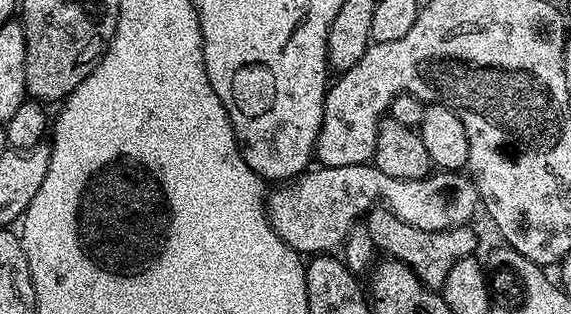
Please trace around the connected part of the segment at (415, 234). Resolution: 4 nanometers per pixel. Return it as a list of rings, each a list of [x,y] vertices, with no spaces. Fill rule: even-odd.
[[[384,207],[372,210],[364,218],[363,223],[367,227],[371,243],[375,243],[375,247],[386,258],[401,261],[409,267],[425,284],[426,289],[440,290],[447,274],[451,272],[451,267],[455,267],[459,259],[472,257],[478,252],[477,233],[469,225],[460,225],[443,231],[423,231],[419,227],[411,227],[411,223],[403,223],[403,219],[399,219]]]

